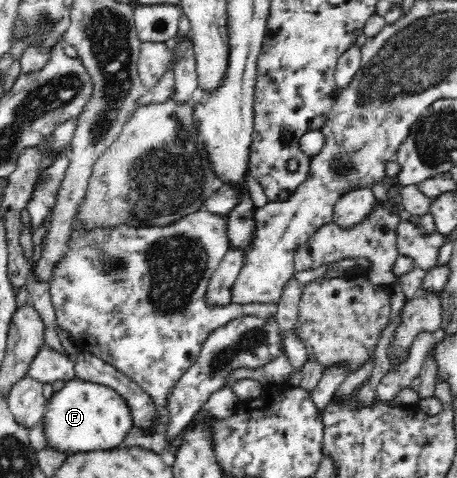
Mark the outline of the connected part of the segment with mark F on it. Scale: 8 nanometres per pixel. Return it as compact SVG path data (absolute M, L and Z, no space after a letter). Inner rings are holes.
M78 377L66 382L64 389L54 392L45 405L42 421L47 445L66 455L121 447L135 426L131 408L118 392Z

